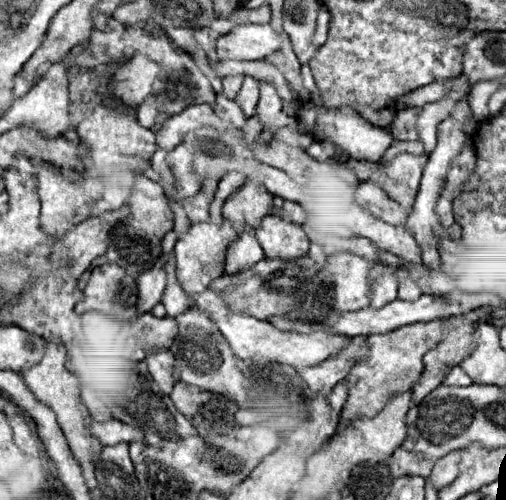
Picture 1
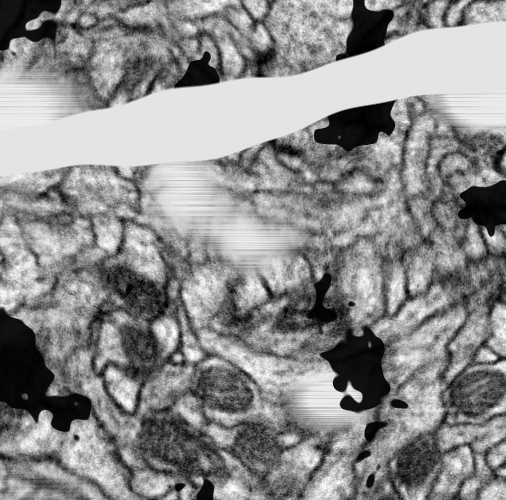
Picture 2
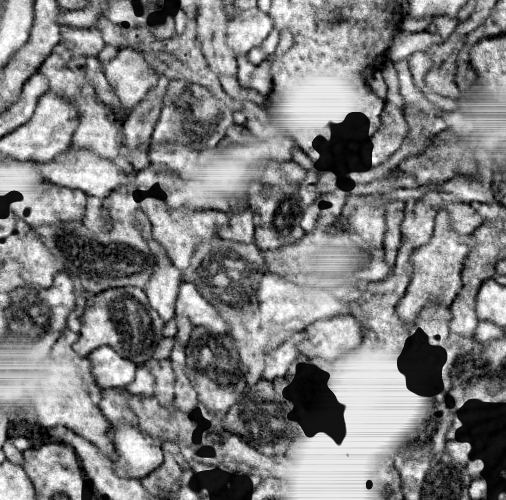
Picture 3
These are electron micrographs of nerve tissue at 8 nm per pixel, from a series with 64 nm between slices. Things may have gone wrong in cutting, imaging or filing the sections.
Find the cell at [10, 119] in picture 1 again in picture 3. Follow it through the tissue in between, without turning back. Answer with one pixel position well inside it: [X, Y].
[50, 133]

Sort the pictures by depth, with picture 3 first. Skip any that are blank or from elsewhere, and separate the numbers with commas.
3, 2, 1

